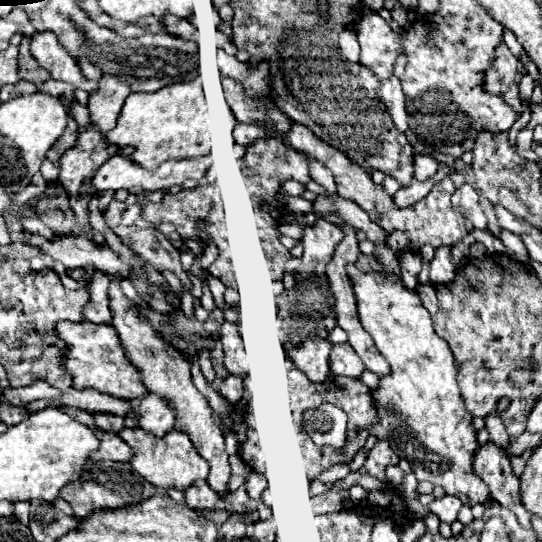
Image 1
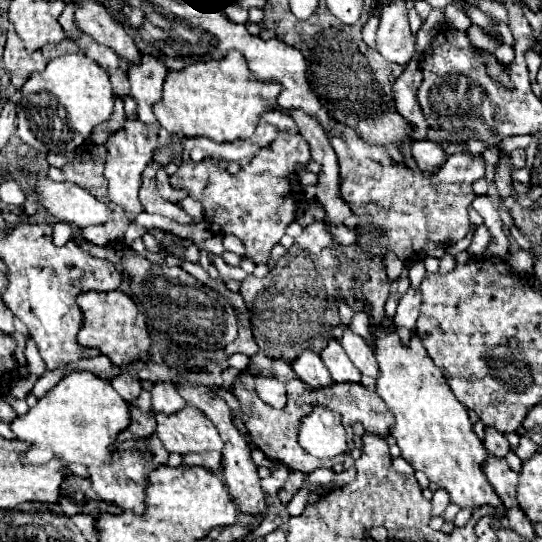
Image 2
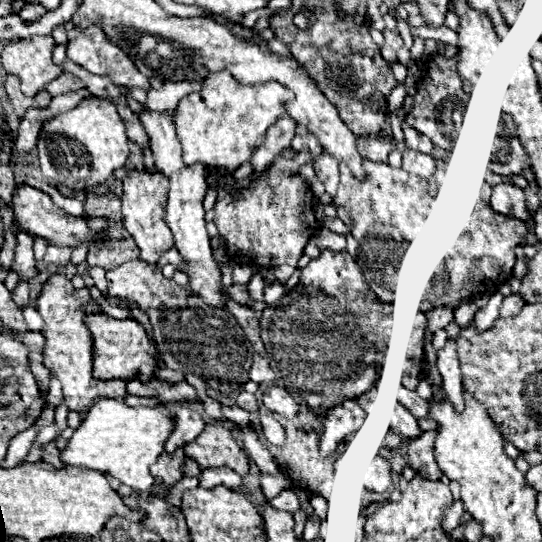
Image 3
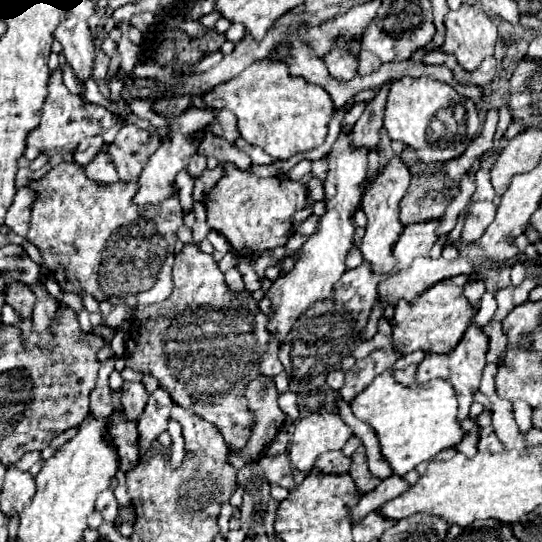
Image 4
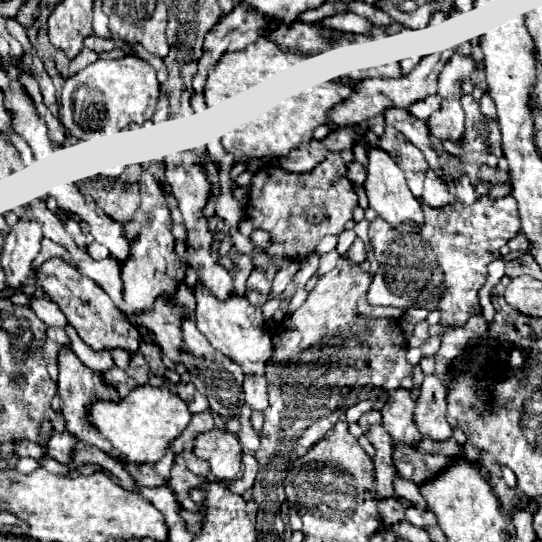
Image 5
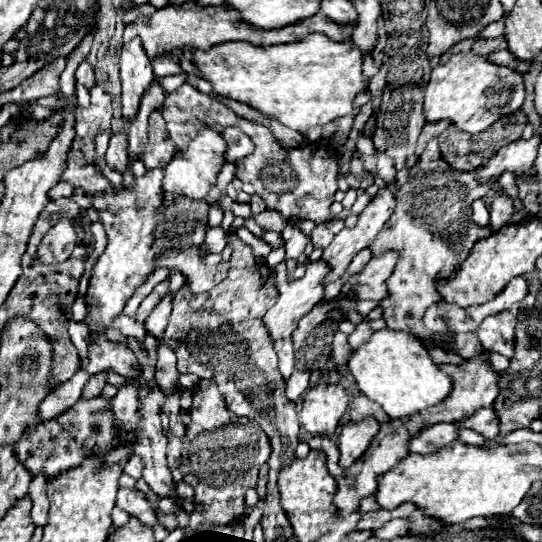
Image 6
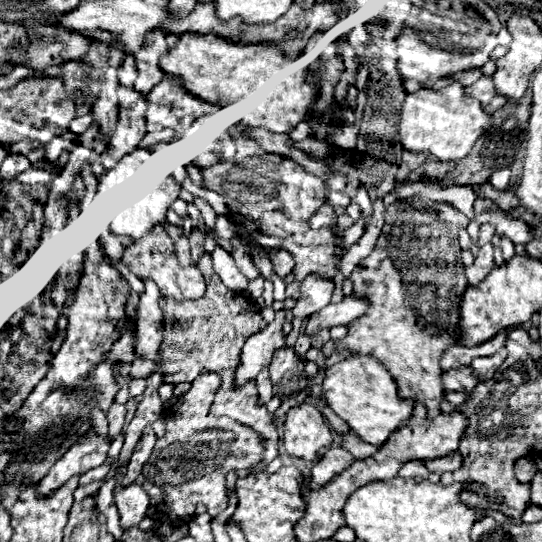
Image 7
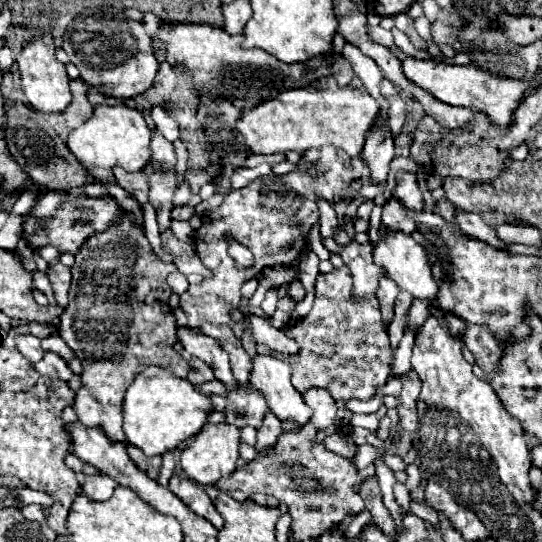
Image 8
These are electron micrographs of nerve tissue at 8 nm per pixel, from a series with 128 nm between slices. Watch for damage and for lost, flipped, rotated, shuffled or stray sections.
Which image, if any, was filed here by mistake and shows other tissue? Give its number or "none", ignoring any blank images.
none

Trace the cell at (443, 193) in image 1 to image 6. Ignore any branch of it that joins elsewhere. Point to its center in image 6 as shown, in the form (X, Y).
(139, 226)

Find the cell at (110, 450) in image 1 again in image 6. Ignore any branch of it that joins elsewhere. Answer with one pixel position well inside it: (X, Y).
(353, 440)

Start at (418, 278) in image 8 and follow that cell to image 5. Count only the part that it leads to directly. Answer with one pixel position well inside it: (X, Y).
(388, 190)

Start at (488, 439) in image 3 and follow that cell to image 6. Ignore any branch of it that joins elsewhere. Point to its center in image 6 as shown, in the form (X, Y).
(78, 519)

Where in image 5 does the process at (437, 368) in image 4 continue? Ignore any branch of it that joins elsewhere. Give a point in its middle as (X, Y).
(77, 385)

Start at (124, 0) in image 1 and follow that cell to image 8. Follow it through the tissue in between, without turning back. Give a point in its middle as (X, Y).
(293, 21)

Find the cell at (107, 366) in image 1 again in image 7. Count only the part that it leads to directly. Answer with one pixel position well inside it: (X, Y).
(510, 296)

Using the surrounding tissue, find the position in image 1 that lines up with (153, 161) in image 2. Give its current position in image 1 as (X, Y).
(112, 190)

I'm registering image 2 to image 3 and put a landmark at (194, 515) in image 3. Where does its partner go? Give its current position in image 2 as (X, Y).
(167, 497)

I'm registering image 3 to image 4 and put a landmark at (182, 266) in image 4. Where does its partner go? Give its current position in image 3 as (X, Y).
(347, 274)

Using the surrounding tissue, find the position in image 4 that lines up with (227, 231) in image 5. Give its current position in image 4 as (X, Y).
(313, 225)

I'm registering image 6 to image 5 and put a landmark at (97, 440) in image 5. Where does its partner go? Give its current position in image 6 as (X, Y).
(468, 402)

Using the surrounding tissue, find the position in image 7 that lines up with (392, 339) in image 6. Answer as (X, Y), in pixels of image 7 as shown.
(370, 366)

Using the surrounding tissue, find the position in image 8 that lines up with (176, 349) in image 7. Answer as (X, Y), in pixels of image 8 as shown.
(363, 362)

